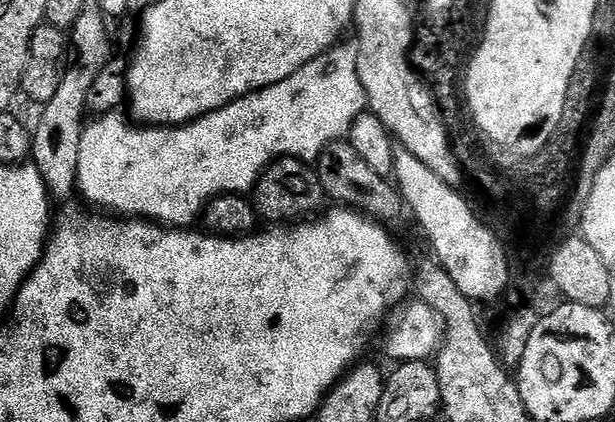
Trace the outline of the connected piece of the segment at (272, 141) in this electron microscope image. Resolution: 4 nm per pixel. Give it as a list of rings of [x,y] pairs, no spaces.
[[[337,43],[332,49],[328,49],[317,59],[305,63],[301,71],[289,75],[281,83],[277,83],[268,89],[258,89],[256,93],[251,93],[248,97],[237,99],[209,115],[199,117],[195,121],[189,121],[185,125],[149,125],[144,127],[136,123],[126,112],[116,111],[100,117],[91,119],[84,124],[83,134],[81,135],[81,151],[75,164],[75,183],[78,192],[83,192],[83,197],[88,201],[88,206],[94,207],[99,211],[110,211],[115,215],[122,215],[127,219],[146,219],[156,223],[162,223],[168,227],[191,227],[200,220],[203,208],[213,197],[219,197],[222,193],[241,193],[250,194],[255,185],[259,182],[259,175],[271,164],[277,157],[295,157],[298,161],[308,163],[318,162],[319,156],[335,141],[342,141],[348,136],[353,127],[353,119],[361,115],[367,109],[367,96],[365,87],[361,87],[361,79],[357,75],[357,48],[354,44],[343,45]]]

